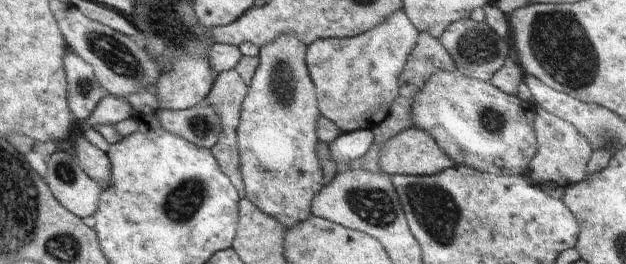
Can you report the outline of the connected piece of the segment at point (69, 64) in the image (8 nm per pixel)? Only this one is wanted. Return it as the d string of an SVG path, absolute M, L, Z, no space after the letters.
M70 50L64 57L64 70L67 78L67 101L74 118L78 121L88 120L96 105L106 95L93 71L93 66Z

